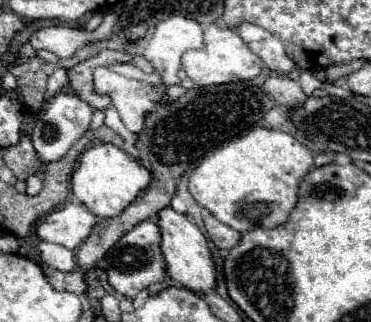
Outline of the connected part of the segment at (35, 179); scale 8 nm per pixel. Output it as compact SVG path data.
M34 172L26 178L26 194L28 196L36 196L42 190L44 184L44 172Z

